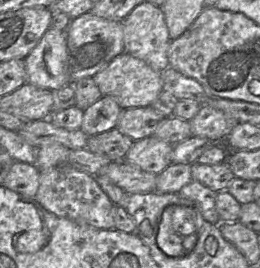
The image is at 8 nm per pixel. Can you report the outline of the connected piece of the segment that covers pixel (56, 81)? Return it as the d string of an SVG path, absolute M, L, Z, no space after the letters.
M50 27L24 60L28 83L51 91L70 84L66 31Z

